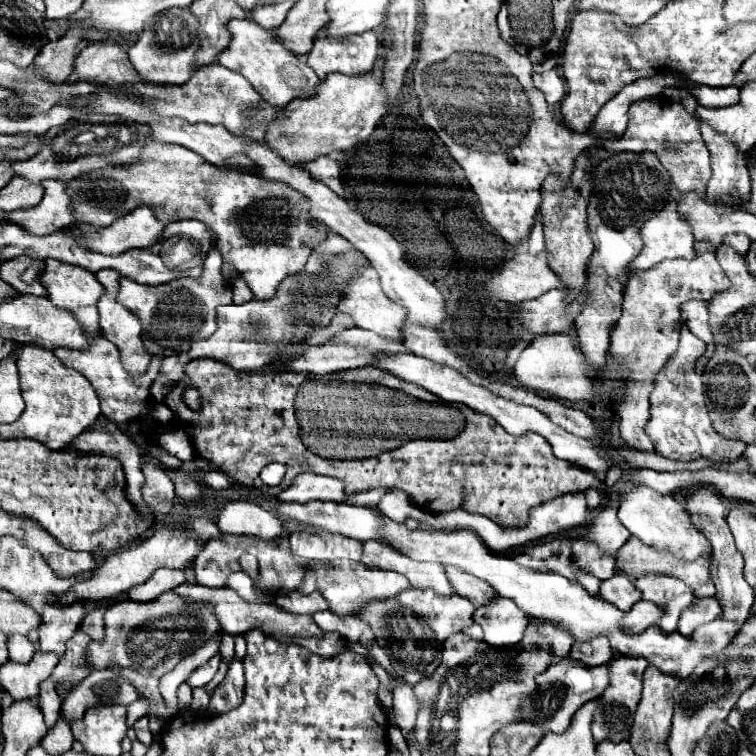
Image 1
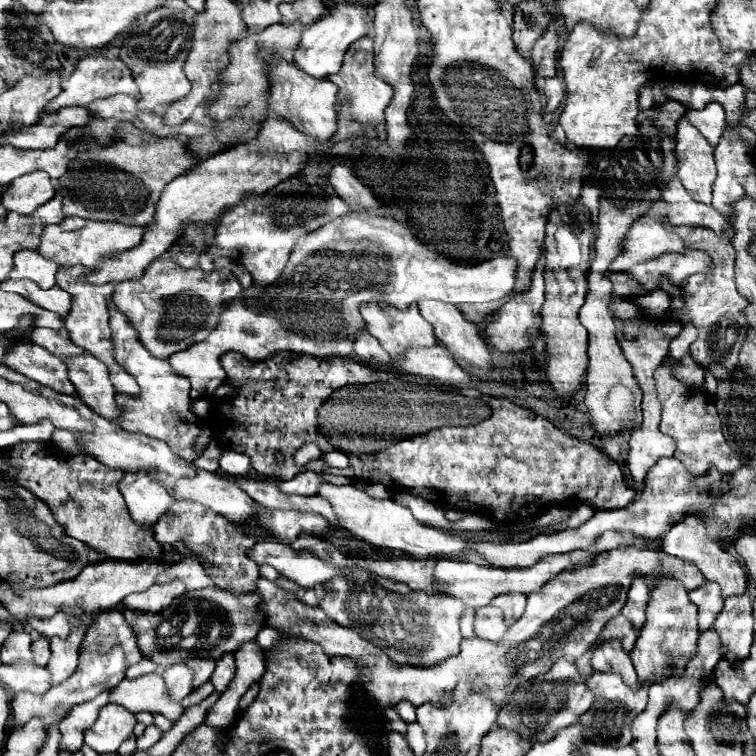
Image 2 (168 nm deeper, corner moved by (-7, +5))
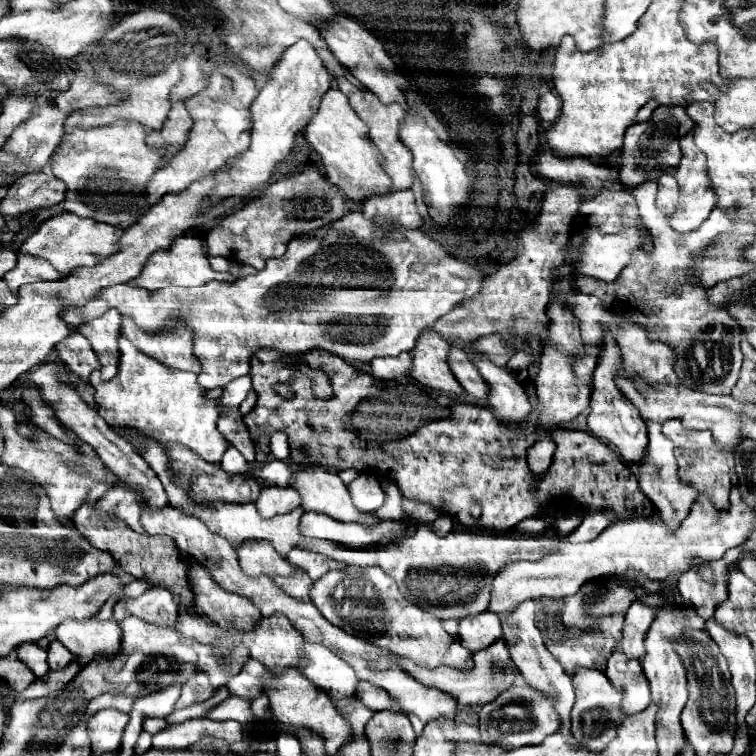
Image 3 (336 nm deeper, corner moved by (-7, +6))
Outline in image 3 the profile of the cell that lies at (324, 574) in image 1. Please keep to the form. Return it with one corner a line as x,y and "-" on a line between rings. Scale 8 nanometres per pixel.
252,540
236,548
236,558
248,576
290,576
296,568
280,558
270,542

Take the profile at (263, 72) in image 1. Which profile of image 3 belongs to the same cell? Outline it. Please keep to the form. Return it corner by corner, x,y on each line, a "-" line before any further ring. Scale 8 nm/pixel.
330,88
322,96
318,114
306,128
306,142
322,156
322,166
328,180
342,188
350,200
364,202
372,196
392,194
392,178
384,170
382,154
368,138
368,126
358,118
358,114
348,104
348,98
338,88

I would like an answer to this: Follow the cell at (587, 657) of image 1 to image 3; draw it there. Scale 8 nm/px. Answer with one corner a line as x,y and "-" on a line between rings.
614,652
607,660
606,676
624,696
620,704
624,714
636,714
650,704
648,680
638,660
628,660
622,652

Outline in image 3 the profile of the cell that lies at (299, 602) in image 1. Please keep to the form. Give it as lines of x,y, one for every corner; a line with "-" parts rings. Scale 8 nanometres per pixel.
296,570
292,576
286,578
276,578
276,582
282,586
282,590
294,598
300,598
304,602
308,602
308,590
312,586
312,580
308,578
308,574
304,574
304,570

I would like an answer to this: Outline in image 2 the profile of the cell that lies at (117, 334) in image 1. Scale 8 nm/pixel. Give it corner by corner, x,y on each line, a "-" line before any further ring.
108,299
110,309
110,329
112,329
112,343
116,349
116,361
136,377
136,383
140,385
138,399
130,399
126,395
116,395
116,403
122,409
122,421
120,427
132,433
144,433
148,437
160,439
168,443
168,447
182,459
194,461
198,453
192,449
194,437
198,435
196,429
196,415
190,411
192,399
190,399
190,383
184,377
178,377
166,359
158,359
150,355
144,345
140,343
136,329
132,327
130,319
124,317
124,313
118,311
118,307

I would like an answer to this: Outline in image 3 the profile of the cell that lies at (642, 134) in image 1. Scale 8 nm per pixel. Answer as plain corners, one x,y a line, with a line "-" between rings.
686,134
684,138
680,138
680,148
682,148
682,160
674,174
674,178
678,180
678,186
680,186
680,198
678,198
678,208
676,208
674,220
676,220
676,232
688,232
688,230
698,230
700,222
704,222
704,218
712,212
712,208
716,206
716,194
710,190
704,152
696,148
692,134

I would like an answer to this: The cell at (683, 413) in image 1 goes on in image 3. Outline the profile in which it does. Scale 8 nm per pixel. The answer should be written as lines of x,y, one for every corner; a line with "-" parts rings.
668,420
662,426
662,432
666,438
670,438
674,442
674,450
680,458
688,458
688,460
678,460
678,474
680,480
684,484
690,484
692,488
696,488
698,492
704,492
712,498
712,506
716,506
716,510
728,510
728,496
732,486
738,484
738,476
734,472
734,456
720,450
712,438
712,434
708,430
702,432
692,432
692,430
684,430
680,420

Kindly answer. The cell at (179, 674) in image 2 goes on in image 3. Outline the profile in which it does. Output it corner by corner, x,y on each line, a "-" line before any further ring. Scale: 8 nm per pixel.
174,684
174,686
168,686
160,692
138,698
134,702
132,710
128,712
130,720
128,720
128,726
124,730
126,740
134,742
140,736
142,724
144,724
146,718
166,718
168,714
172,714
178,696
180,696
180,686

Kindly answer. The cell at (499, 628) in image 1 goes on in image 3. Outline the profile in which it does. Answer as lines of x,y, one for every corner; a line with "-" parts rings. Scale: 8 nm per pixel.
482,612
476,616
462,618
458,626
458,638
462,646
468,648
470,652
492,646
492,642
502,640
500,616
494,612

